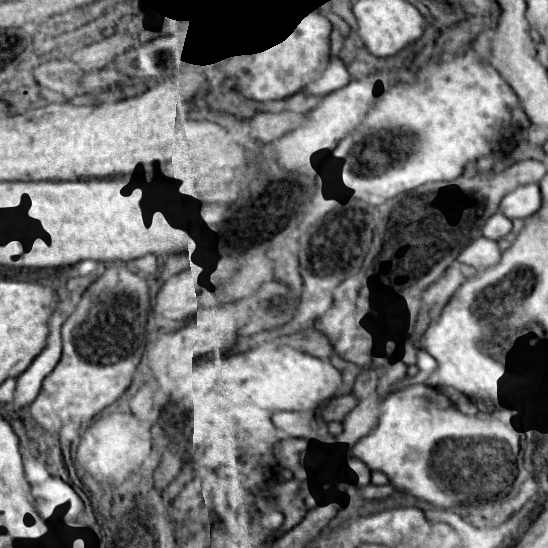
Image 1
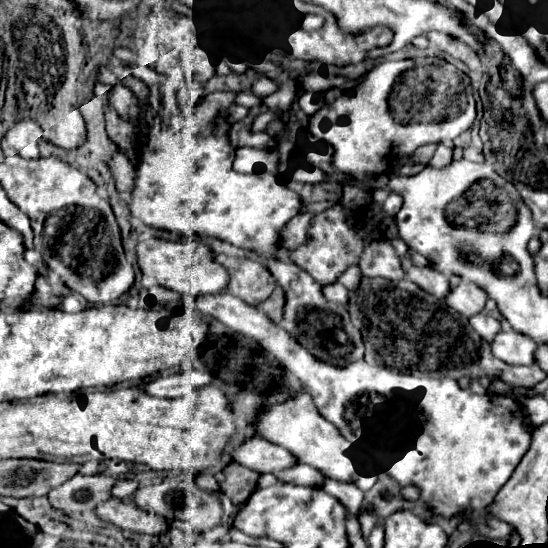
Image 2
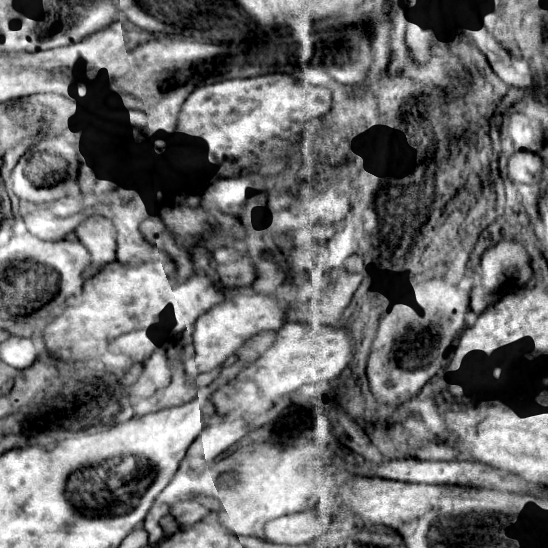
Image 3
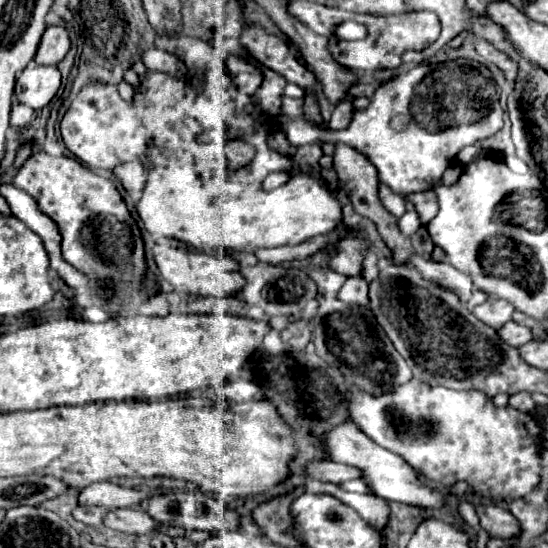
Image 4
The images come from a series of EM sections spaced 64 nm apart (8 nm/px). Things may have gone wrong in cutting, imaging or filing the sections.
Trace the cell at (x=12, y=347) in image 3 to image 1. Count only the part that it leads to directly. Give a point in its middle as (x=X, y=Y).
(x=483, y=254)

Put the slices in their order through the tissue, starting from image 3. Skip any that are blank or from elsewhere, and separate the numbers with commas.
3, 2, 1, 4

